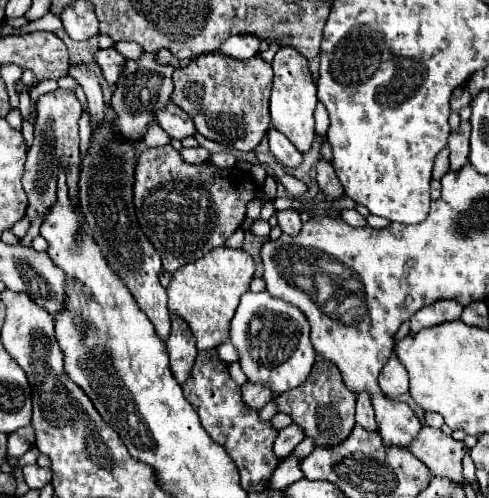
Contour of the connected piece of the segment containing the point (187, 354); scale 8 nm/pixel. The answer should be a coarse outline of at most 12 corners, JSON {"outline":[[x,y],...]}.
{"outline":[[170,314],[166,340],[178,384],[190,376],[196,344],[182,318]]}

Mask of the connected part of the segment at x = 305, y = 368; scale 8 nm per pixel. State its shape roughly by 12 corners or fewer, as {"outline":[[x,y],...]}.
{"outline":[[246,292],[228,338],[250,382],[286,392],[314,362],[310,322]]}

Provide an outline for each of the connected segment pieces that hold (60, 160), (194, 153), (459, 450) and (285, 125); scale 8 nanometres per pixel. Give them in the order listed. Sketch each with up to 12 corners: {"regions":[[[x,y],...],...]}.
{"regions":[[[74,90],[36,102],[34,144],[22,178],[26,216],[48,214],[58,168],[78,200],[78,120]],[[202,146],[182,148],[180,154],[190,164],[206,162],[210,152]],[[422,426],[408,450],[432,470],[464,482],[466,442]],[[294,48],[272,60],[272,126],[302,154],[314,142],[316,84]]]}

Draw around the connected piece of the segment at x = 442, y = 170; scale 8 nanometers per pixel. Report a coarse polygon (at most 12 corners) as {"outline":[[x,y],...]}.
{"outline":[[448,150],[436,156],[432,178],[440,180],[448,170]]}

